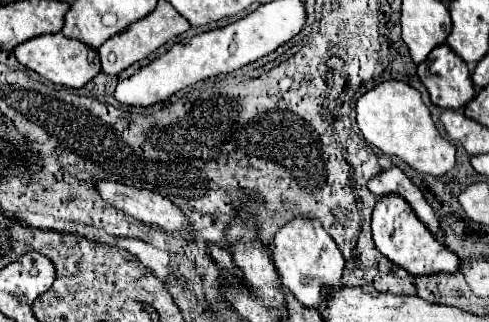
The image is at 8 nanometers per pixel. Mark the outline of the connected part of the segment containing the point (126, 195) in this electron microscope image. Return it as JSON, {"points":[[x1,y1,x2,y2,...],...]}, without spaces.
{"points":[[97,181,95,189,107,203,145,225,161,227,169,233,185,233,185,229,189,229,189,221,185,221,181,209,177,209,177,205,173,205,159,193,151,193,117,181]]}

